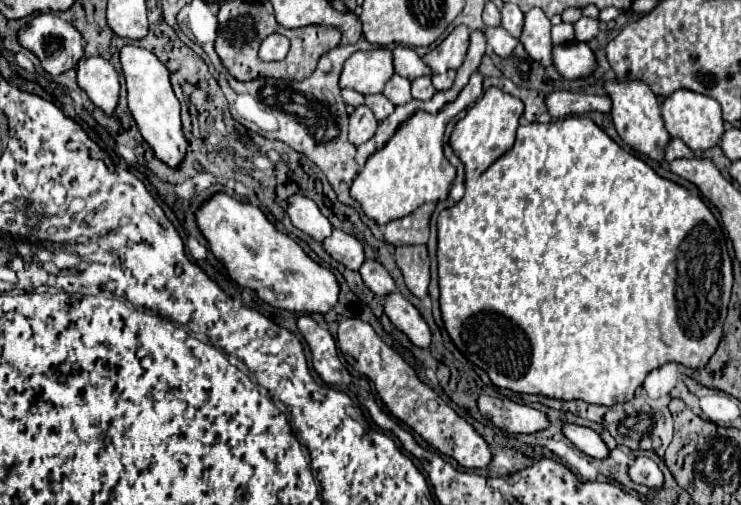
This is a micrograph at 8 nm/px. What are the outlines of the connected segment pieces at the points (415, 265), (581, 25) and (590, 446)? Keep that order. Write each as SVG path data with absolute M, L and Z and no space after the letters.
M426 244L396 246L396 264L404 274L408 290L414 296L424 298L430 284L430 258Z
M582 16L576 24L574 24L574 32L576 32L576 40L580 42L588 42L592 38L596 38L598 30L598 18L586 18Z
M566 424L564 426L564 436L584 454L592 456L592 458L598 458L598 460L604 460L610 456L610 450L608 446L604 444L604 440L600 438L598 432L594 432L592 428L582 428L582 426L576 426L576 424Z

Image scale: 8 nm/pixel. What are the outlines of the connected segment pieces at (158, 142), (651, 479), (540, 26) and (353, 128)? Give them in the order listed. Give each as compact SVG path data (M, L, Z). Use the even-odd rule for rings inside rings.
M132 44L120 50L120 62L128 88L128 108L138 124L142 138L152 146L158 160L170 168L180 168L186 156L186 138L180 124L180 102L172 92L166 66L146 48Z
M646 456L636 458L636 462L630 466L630 478L638 484L644 484L648 488L662 488L664 486L664 474L658 468L658 464Z
M532 8L526 14L524 20L524 30L520 36L520 42L524 44L526 52L532 56L532 60L550 66L552 62L552 40L550 40L550 18L540 10L540 8Z
M358 106L350 114L350 134L348 134L350 142L356 146L364 144L366 140L370 140L374 136L376 126L378 126L378 122L376 122L372 110L368 106Z

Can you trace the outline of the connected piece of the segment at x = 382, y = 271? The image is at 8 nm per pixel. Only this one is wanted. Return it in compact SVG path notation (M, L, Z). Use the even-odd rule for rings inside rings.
M366 260L364 266L360 268L360 274L362 274L362 280L364 284L378 296L388 296L396 290L396 284L392 280L392 276L388 274L388 270L376 262L376 260Z

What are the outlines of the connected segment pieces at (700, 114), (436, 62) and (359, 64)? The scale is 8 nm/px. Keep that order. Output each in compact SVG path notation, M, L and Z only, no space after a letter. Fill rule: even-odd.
M680 88L672 92L668 98L664 98L660 110L662 110L662 118L664 118L664 126L668 134L680 138L690 150L704 152L706 148L716 146L720 142L720 136L724 132L724 120L722 120L720 104L714 98Z
M464 24L456 26L434 50L430 50L422 58L424 64L428 64L434 74L446 72L450 68L458 70L468 52L468 44L470 44L468 38L470 38L470 28Z
M388 48L360 50L346 60L340 74L340 88L352 88L360 94L378 94L392 74L392 52Z

